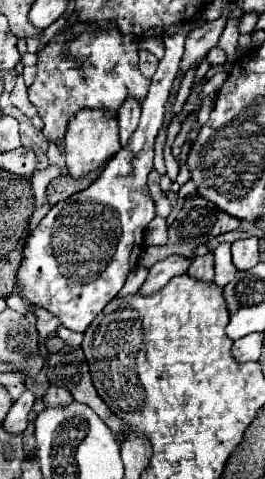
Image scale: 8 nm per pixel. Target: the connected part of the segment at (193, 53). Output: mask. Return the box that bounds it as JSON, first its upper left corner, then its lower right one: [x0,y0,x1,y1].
[181,16,227,72]

